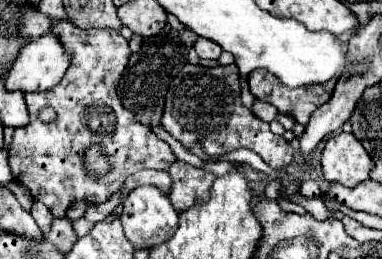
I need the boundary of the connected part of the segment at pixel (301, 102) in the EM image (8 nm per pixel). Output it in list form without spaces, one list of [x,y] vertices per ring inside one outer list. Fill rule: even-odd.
[[[254,70],[248,74],[248,84],[250,84],[250,92],[256,98],[274,104],[280,114],[288,114],[298,124],[306,126],[310,114],[332,96],[336,80],[330,80],[328,84],[320,84],[312,88],[290,90],[284,84],[280,84],[280,80],[270,72]]]

